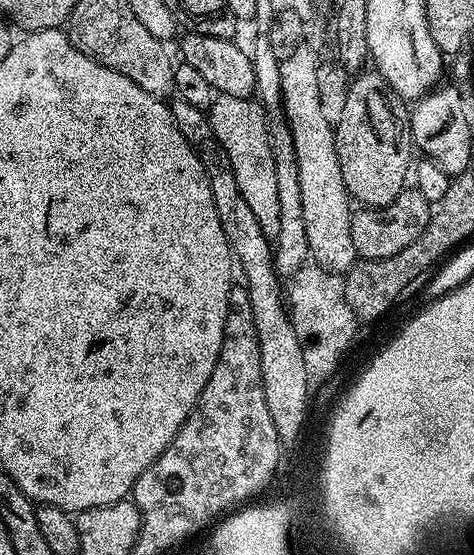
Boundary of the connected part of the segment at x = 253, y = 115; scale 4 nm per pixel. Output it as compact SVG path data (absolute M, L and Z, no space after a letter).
M217 95L207 109L207 114L216 141L226 152L227 159L234 169L235 183L239 183L239 191L243 191L243 199L247 199L247 207L255 211L255 219L259 219L259 227L263 227L264 232L269 229L269 225L279 227L279 219L273 221L273 213L279 215L279 207L273 209L273 191L276 189L275 171L264 110L253 99Z

